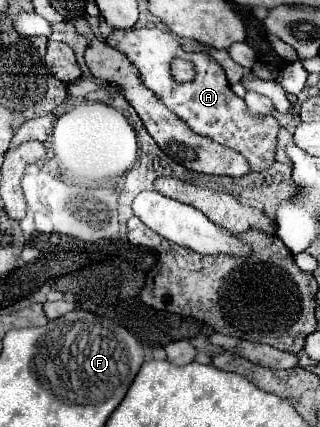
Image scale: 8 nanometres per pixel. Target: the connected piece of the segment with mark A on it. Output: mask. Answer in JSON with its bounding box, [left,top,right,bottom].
[106,28,280,172]

